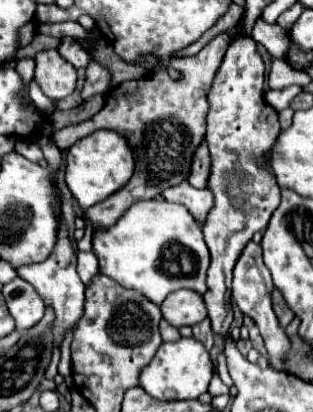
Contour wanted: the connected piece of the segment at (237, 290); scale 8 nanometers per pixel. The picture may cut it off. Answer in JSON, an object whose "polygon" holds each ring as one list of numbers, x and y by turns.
{"polygon":[[249,242,243,250,243,254,239,256,237,264,235,264,235,270,233,270,233,298,239,306,239,310,253,318,255,324,259,326,261,330,261,336,265,340,265,346,271,354,271,366,275,370,283,370,283,356,287,354,289,350,289,338,285,336,285,330,279,328,279,322,277,322,277,316,271,308,271,292,274,289,271,274,268,268,265,268,263,260,261,260,261,246,255,244,255,242]]}

